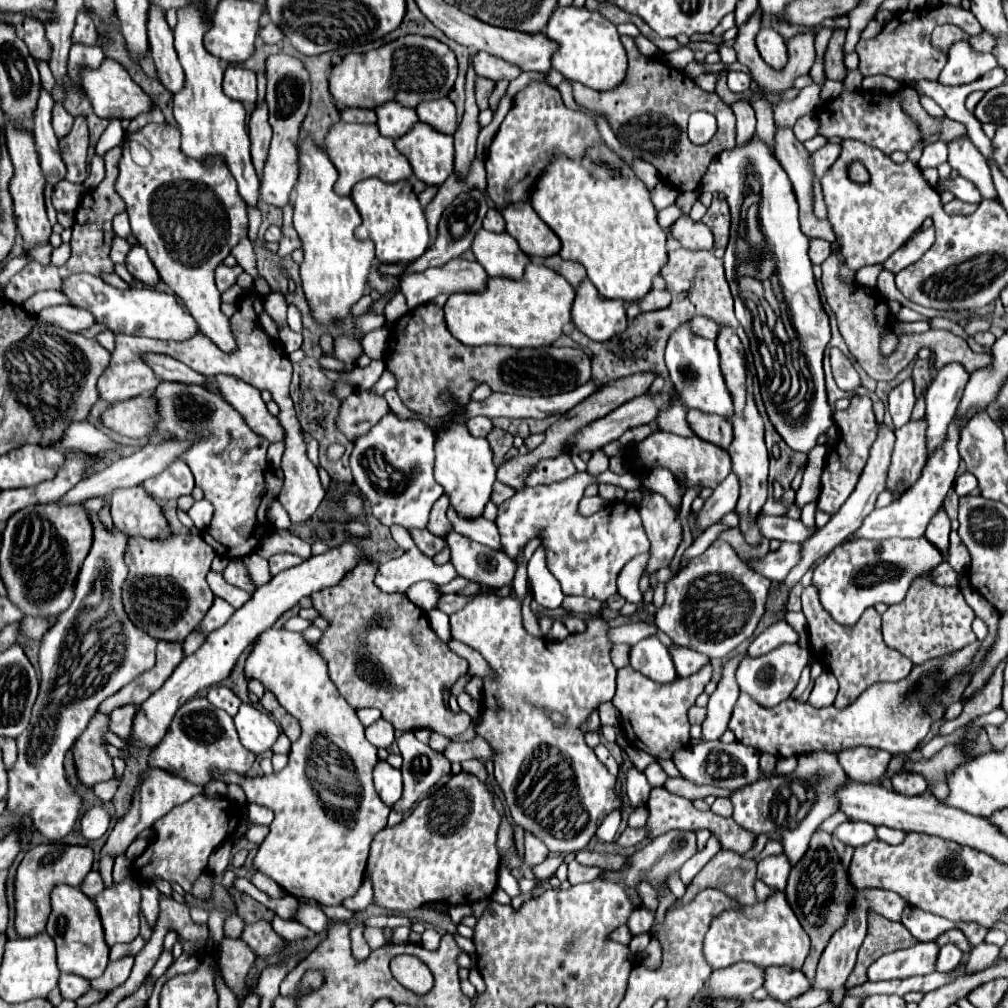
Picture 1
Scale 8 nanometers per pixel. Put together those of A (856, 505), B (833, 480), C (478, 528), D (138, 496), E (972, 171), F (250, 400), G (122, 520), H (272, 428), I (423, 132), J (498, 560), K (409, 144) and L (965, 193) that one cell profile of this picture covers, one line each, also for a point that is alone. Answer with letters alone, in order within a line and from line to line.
A
B
C
D G
E
F H
I K
J
L

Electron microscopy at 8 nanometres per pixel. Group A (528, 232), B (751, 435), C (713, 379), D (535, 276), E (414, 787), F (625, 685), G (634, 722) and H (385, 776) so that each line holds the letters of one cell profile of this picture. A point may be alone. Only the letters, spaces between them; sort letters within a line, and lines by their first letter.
A
B
C
D
E
F G
H

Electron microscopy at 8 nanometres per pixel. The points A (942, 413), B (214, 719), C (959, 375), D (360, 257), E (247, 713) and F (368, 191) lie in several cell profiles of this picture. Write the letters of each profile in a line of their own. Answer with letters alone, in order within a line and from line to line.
A C
B
D
E
F

